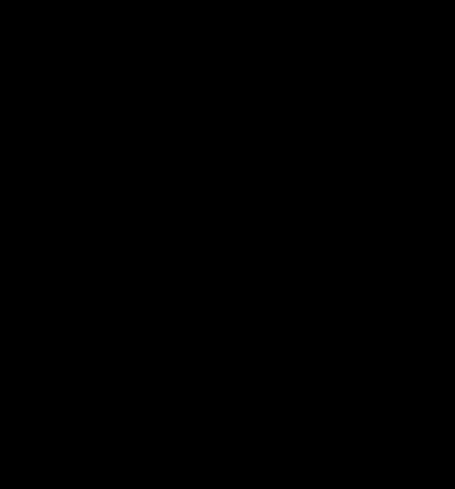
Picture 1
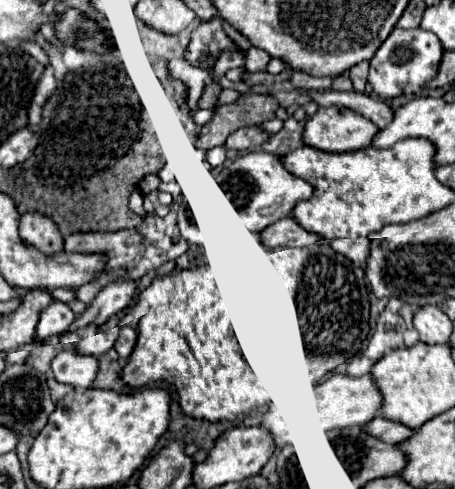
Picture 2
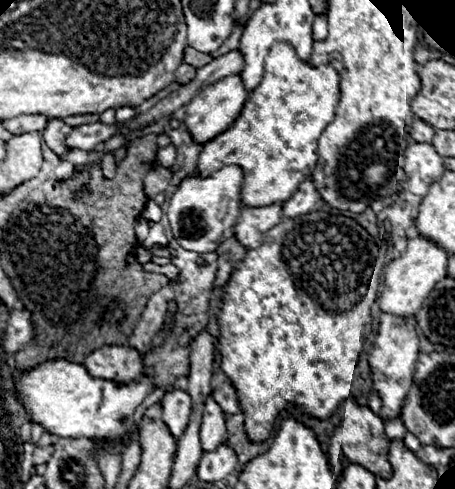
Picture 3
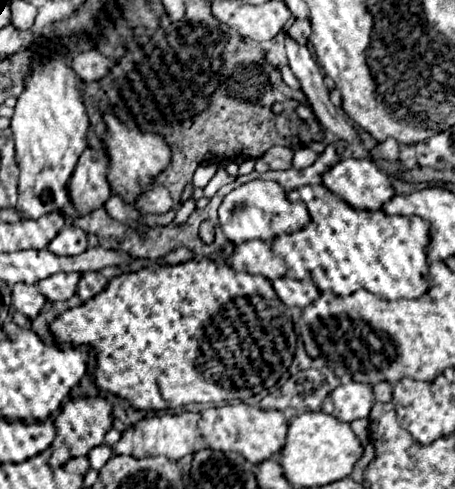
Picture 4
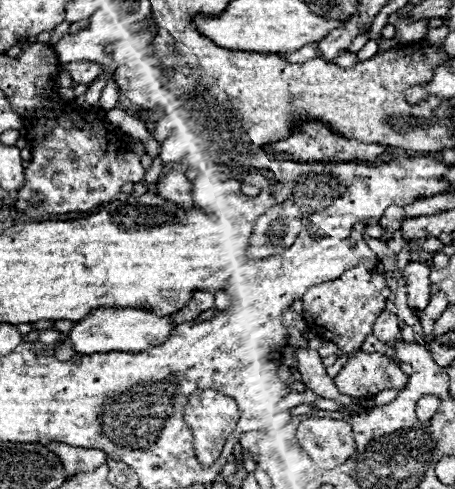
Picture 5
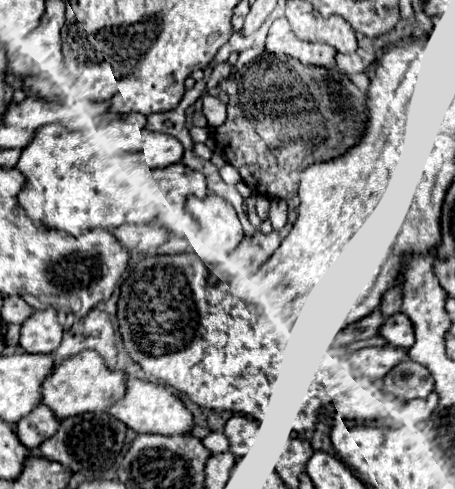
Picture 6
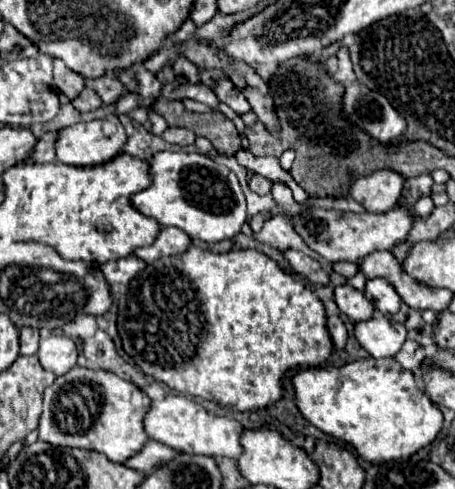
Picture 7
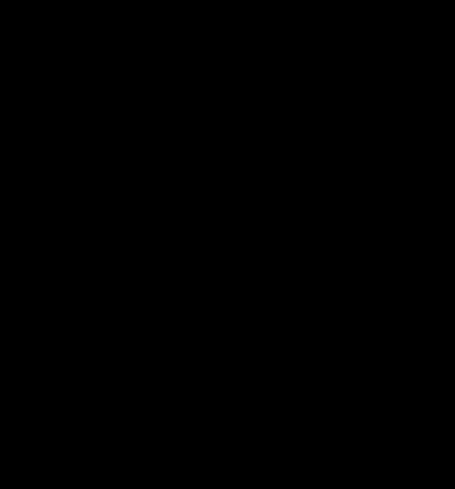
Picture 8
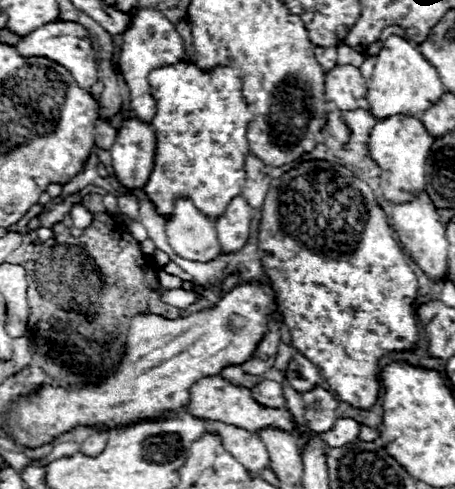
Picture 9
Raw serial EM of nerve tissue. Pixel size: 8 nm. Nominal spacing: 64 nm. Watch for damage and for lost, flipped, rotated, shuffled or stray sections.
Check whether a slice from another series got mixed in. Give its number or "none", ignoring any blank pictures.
5

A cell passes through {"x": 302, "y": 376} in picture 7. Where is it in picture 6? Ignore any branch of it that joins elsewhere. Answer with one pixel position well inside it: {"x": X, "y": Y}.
{"x": 400, "y": 471}

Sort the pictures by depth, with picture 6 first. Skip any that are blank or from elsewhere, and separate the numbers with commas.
6, 9, 4, 3, 2, 7

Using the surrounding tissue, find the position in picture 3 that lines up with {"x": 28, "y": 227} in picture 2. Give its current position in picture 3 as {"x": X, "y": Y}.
{"x": 91, "y": 367}

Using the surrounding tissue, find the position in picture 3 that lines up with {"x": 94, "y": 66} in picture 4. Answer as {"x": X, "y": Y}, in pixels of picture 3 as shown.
{"x": 13, "y": 334}

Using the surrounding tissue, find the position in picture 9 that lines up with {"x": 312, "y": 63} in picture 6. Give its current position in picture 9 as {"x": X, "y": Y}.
{"x": 32, "y": 318}

